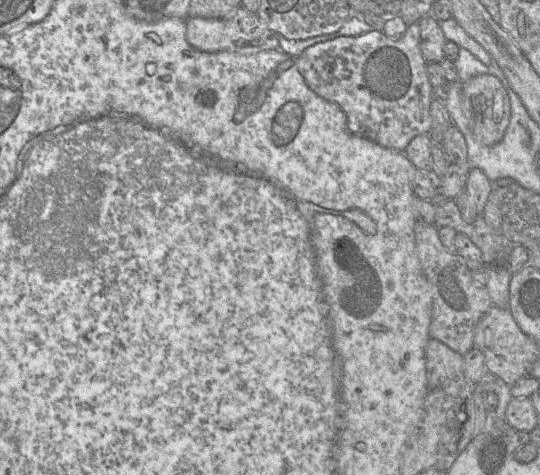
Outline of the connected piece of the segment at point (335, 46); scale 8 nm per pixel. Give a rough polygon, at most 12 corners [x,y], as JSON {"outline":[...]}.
{"outline":[[418,22],[306,48],[307,86],[404,151],[432,130]]}

